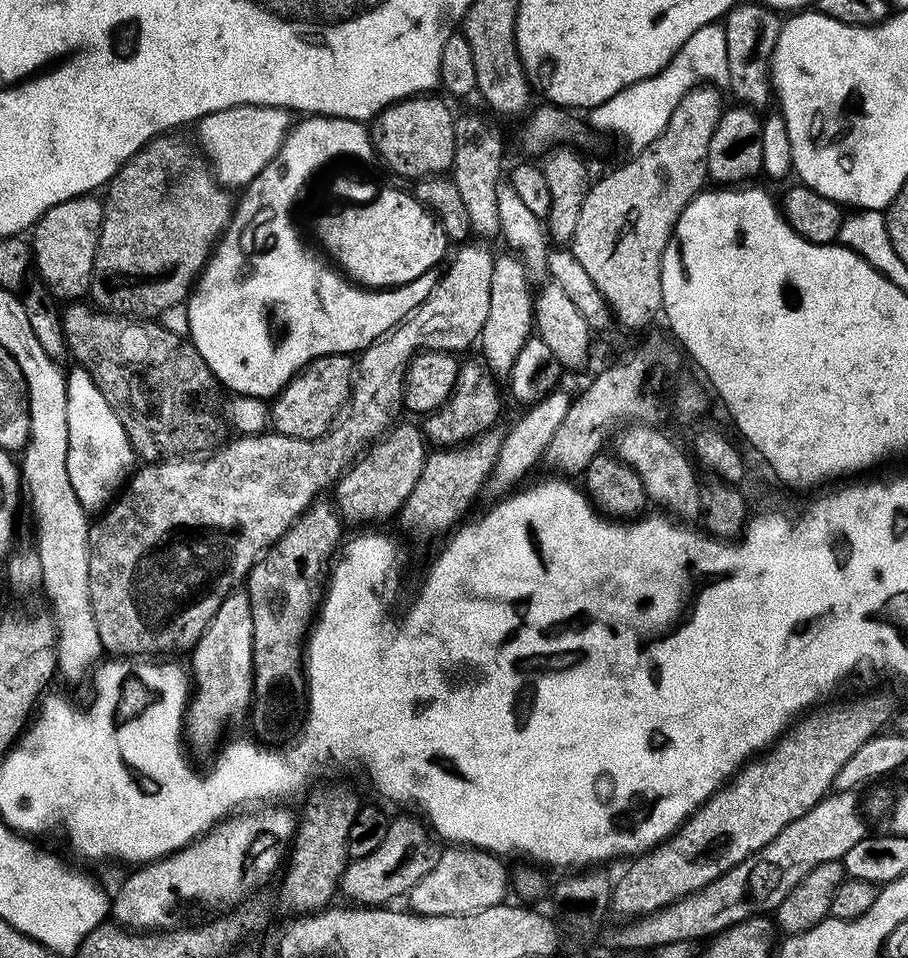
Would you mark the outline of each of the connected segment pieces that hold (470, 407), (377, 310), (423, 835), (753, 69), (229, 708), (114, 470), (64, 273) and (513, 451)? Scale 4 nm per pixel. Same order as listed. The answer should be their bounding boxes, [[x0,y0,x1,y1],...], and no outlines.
[[422,359,500,445],[187,115,438,398],[338,814,443,906],[722,2,782,110],[186,590,254,744],[65,364,136,514],[30,195,104,302],[486,388,571,496]]

